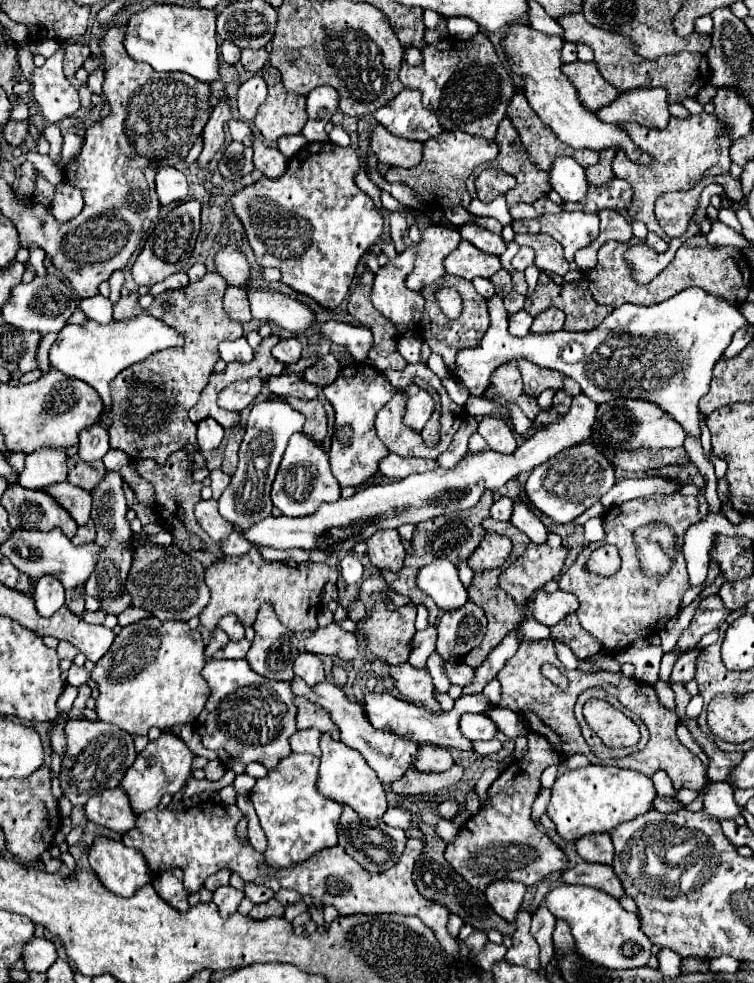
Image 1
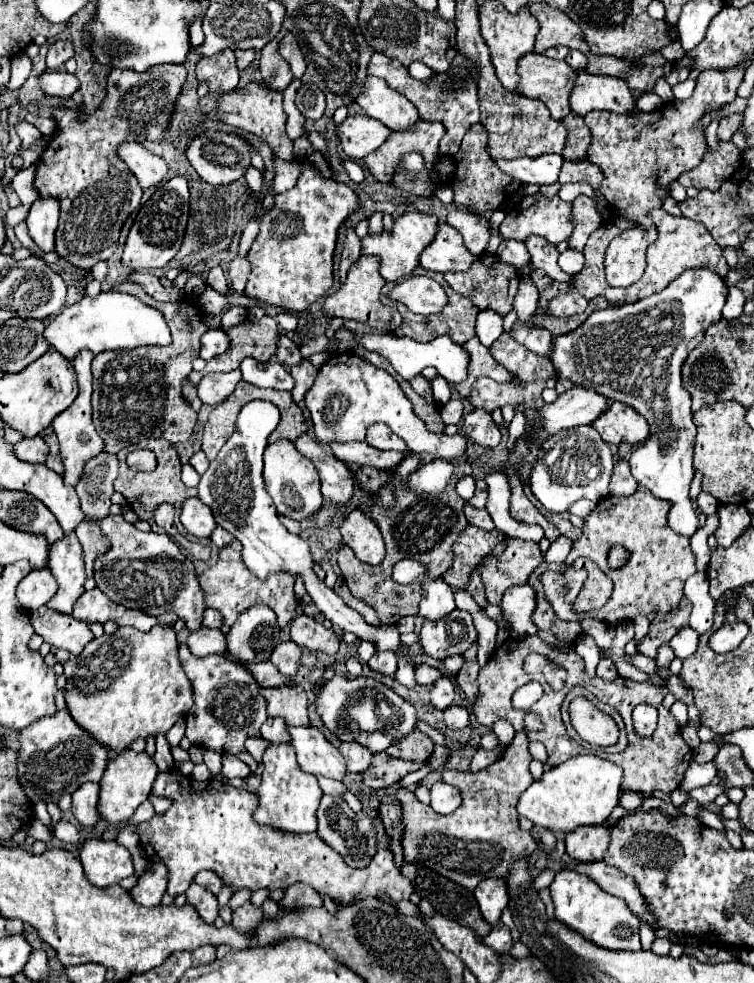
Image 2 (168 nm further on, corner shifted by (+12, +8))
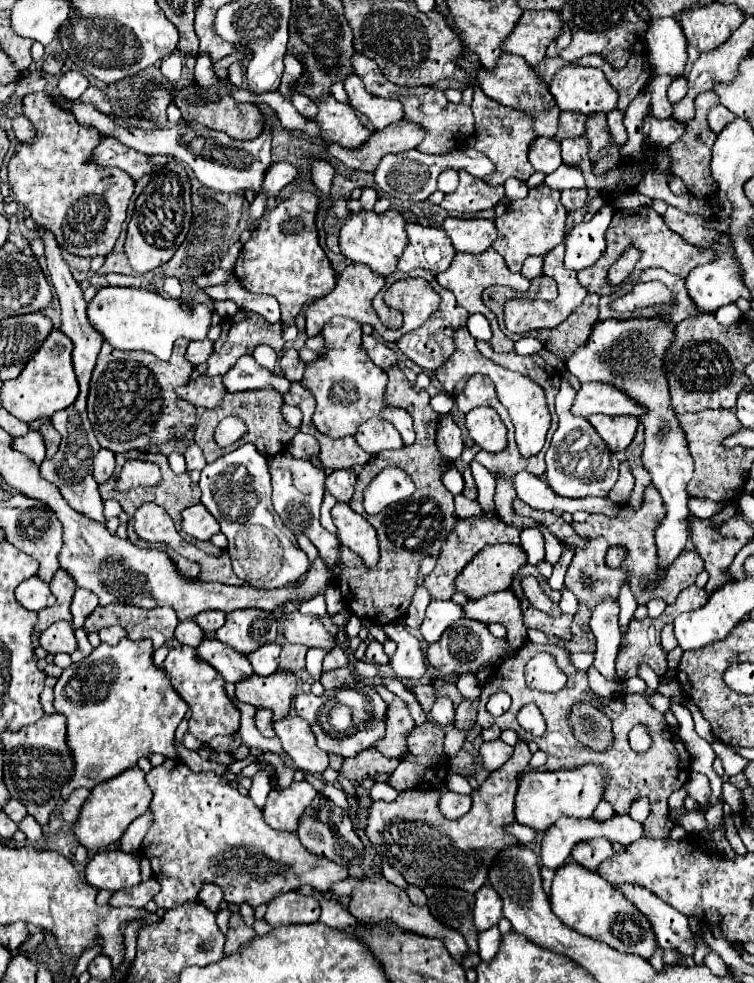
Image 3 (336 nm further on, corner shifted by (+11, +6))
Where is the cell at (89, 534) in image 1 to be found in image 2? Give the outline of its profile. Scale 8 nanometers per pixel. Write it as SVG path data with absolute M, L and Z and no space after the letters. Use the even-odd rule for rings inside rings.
M70 533L50 545L50 571L58 581L56 595L48 601L48 607L60 613L72 613L72 605L84 593L84 561L82 547L76 533Z

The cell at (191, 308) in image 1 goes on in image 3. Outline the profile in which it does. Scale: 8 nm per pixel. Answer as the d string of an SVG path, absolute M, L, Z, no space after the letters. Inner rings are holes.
M185 339L177 341L167 363L143 351L117 351L107 341L103 343L87 399L89 421L101 447L113 453L125 453L129 449L141 451L187 433L195 423L195 407L175 395L175 387L185 385L193 371L193 365L185 359L187 343Z

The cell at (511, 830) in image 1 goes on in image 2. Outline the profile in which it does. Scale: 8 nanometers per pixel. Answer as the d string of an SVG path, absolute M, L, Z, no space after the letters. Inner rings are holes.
M518 731L510 745L504 747L500 759L488 769L476 773L444 770L442 780L455 786L462 796L462 805L450 815L440 815L430 805L424 805L408 789L398 789L396 799L402 803L406 835L402 841L406 861L422 861L436 873L456 881L466 889L474 889L482 879L506 877L510 867L540 851L540 843L518 825L516 803L520 795L532 785L528 765L532 755L528 751L528 737Z

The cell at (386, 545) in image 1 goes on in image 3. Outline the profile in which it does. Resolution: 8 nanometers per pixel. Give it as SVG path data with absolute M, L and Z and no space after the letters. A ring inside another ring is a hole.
M337 503L331 509L331 517L337 527L341 545L361 555L365 565L371 567L373 563L377 563L379 559L377 535L375 535L375 529L365 521L365 517L357 515L347 503Z

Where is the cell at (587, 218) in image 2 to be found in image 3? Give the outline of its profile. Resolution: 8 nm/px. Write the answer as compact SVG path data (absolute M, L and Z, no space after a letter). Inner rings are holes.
M565 189L561 193L561 203L565 205L567 211L575 211L583 207L587 201L587 189Z

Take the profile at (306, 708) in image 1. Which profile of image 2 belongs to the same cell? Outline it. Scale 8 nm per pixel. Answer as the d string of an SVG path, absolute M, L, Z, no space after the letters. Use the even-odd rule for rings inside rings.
M298 685L284 689L262 689L268 701L268 715L282 717L288 725L310 725L308 719L308 697Z

